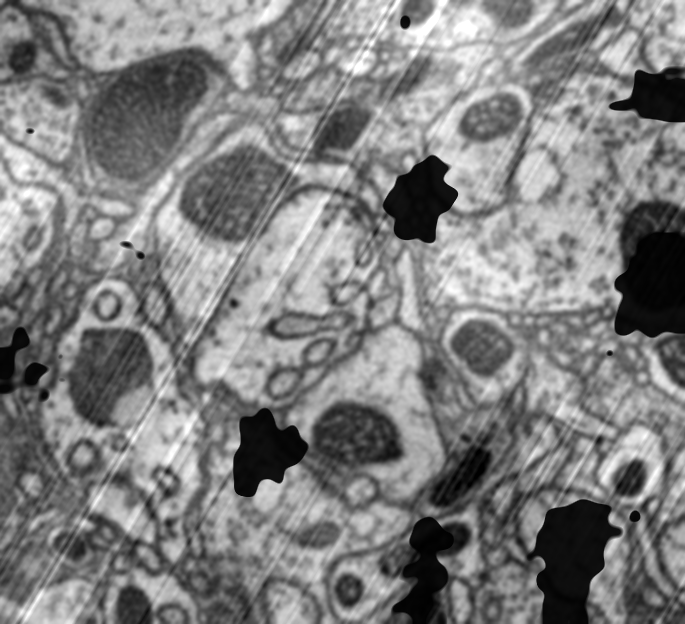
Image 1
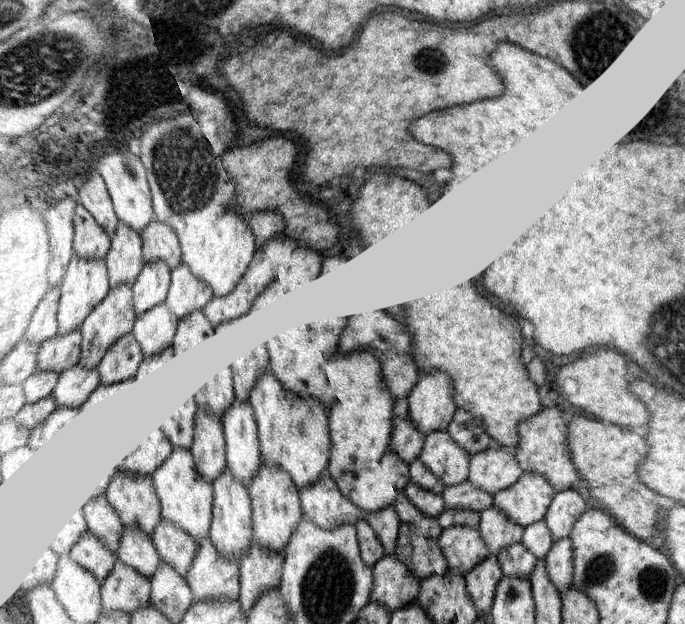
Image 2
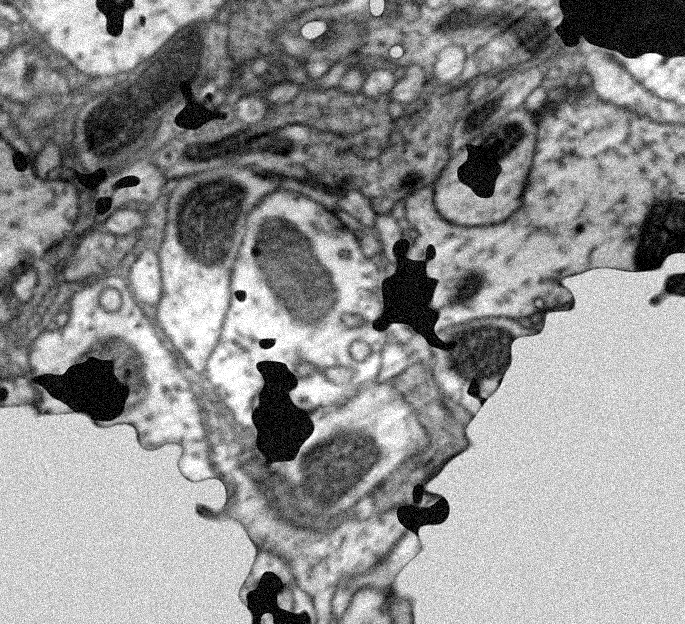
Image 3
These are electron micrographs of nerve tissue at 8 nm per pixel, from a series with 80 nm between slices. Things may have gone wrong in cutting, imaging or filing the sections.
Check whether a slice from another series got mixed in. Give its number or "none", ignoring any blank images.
2

